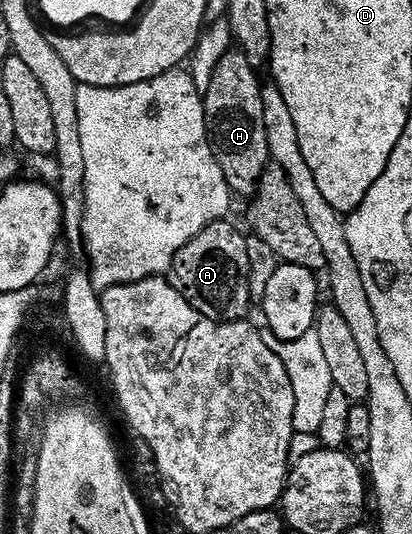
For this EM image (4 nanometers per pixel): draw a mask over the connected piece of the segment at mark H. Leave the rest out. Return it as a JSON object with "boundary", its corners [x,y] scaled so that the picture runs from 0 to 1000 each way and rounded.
{"boundary":[[[558,92],[515,135],[512,157],[493,176],[515,288],[558,356],[592,373],[621,361],[629,337],[658,301],[638,225],[638,155],[624,137],[621,124],[607,118],[592,97]]]}

